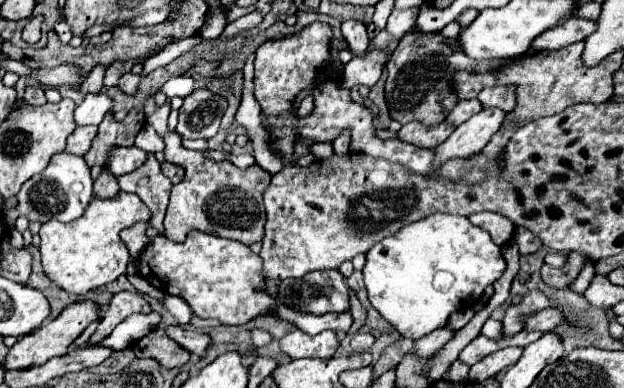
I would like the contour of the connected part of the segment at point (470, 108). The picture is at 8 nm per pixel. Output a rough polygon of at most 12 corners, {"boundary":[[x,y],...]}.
{"boundary":[[477,99],[459,101],[445,121],[461,125],[483,107]]}

